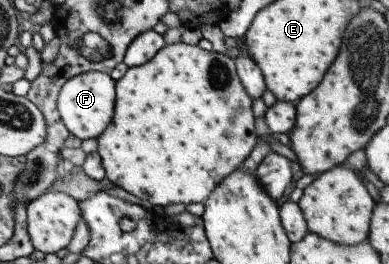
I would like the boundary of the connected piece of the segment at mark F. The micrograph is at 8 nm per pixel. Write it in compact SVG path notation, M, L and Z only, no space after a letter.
M85 72L69 78L59 90L56 99L58 116L67 131L83 139L96 138L111 123L114 114L114 80L103 72Z

